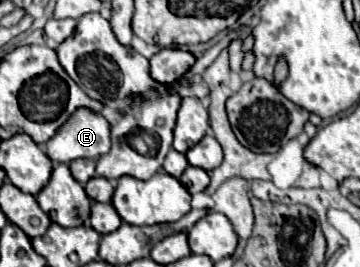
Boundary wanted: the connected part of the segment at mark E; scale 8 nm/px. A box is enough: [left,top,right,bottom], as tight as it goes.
[48,108,112,164]

